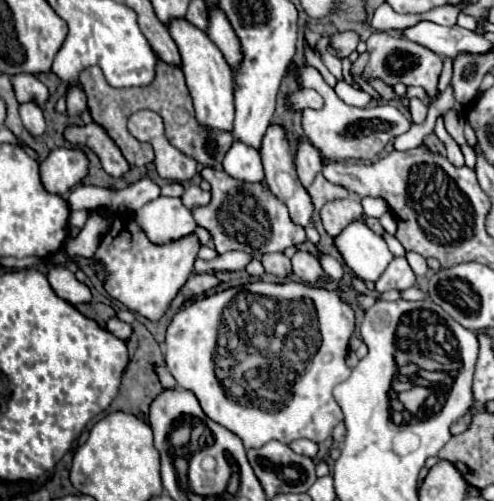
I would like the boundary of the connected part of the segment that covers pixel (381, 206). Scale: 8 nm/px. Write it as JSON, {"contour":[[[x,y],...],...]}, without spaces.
{"contour":[[[361,197],[361,205],[363,205],[363,211],[367,213],[368,217],[377,219],[389,211],[387,203],[381,198]]]}

